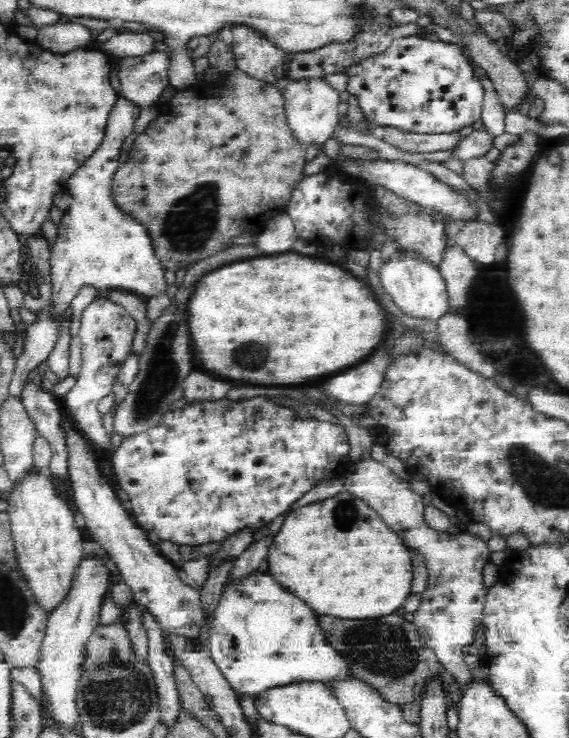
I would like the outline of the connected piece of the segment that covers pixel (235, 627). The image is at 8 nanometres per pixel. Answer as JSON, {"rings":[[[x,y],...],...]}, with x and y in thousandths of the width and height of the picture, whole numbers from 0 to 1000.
{"rings":[[[462,770],[411,794],[394,794],[387,818],[376,829],[376,856],[360,879],[397,917],[415,944],[441,943],[453,947],[478,932],[531,923],[559,923],[580,917],[613,916],[606,900],[571,871],[545,824],[517,810],[501,797],[489,794]]]}

